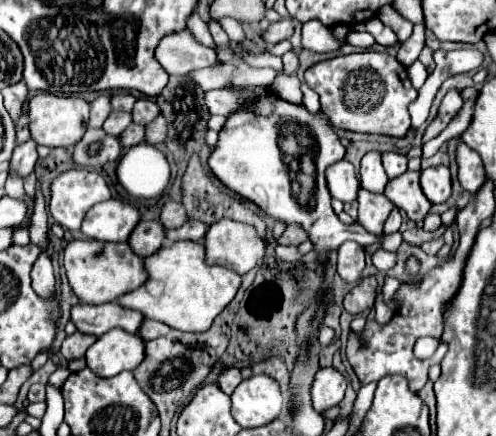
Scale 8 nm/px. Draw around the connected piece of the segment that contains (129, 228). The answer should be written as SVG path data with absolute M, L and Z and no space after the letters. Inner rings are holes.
M111 198L107 202L93 206L87 212L81 232L93 240L127 242L139 218L141 214L133 204Z

